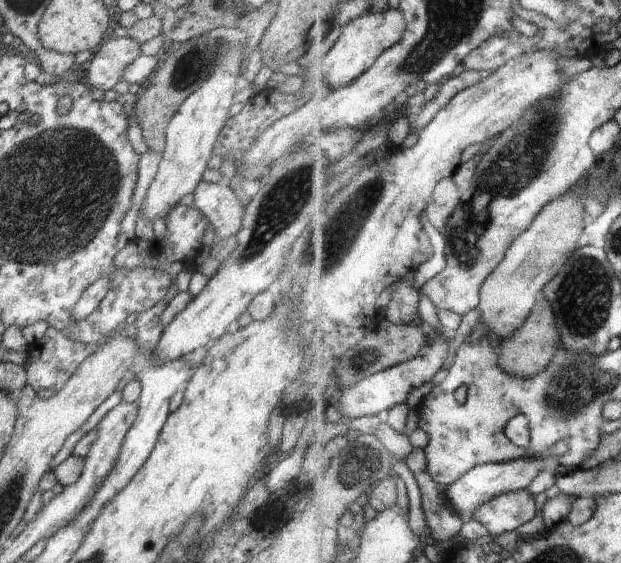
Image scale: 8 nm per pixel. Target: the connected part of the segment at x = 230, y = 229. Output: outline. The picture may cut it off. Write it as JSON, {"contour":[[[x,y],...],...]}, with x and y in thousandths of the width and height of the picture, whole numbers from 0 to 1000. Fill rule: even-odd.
{"contour":[[[325,320],[314,332],[311,346],[309,368],[319,371],[343,400],[351,426],[377,419],[386,409],[395,382],[395,369],[386,357],[390,345],[375,341],[361,321],[343,325]]]}

